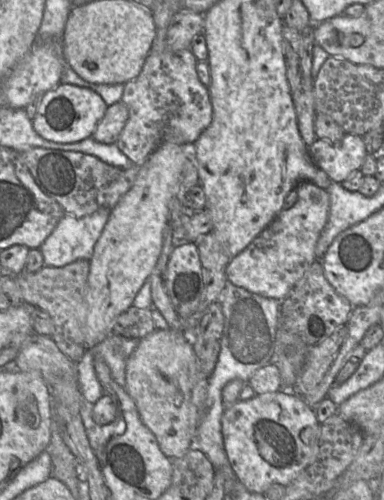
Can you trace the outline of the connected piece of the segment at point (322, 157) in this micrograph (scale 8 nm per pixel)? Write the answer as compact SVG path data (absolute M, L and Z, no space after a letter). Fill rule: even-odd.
M350 133L340 142L316 138L309 146L309 153L315 164L337 183L360 170L368 154L362 136Z

